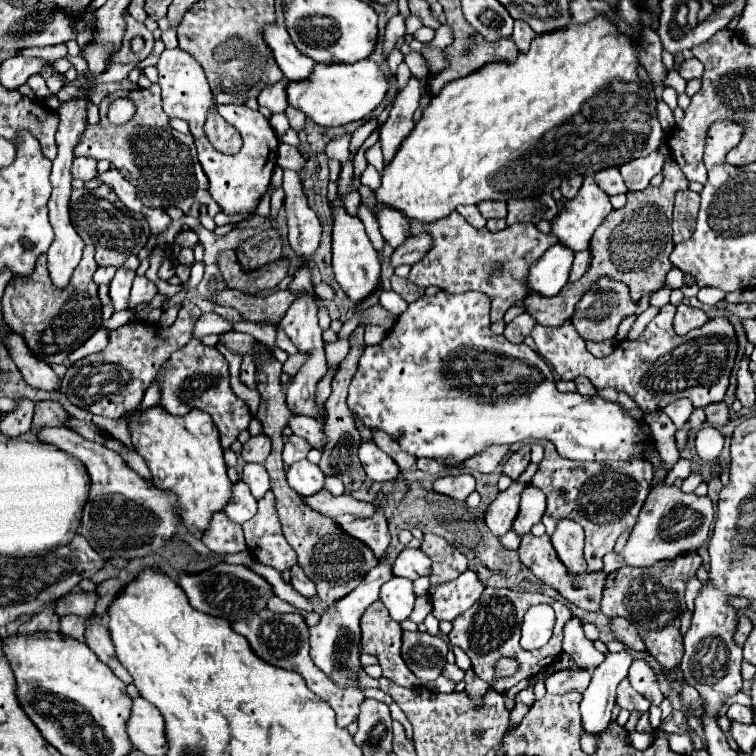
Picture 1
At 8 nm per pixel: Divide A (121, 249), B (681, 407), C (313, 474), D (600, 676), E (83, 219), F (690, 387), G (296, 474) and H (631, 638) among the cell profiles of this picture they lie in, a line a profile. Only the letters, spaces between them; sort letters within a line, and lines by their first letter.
A E
B
C G
D
F
H

